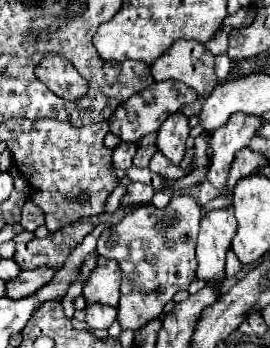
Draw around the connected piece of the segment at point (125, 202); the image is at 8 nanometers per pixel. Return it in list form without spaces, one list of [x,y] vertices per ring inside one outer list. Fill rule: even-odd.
[[[133,182],[129,188],[127,188],[127,194],[125,198],[121,198],[121,208],[135,208],[135,206],[143,206],[143,204],[149,204],[151,198],[153,198],[153,188],[147,186],[147,184],[141,184],[141,182]]]

